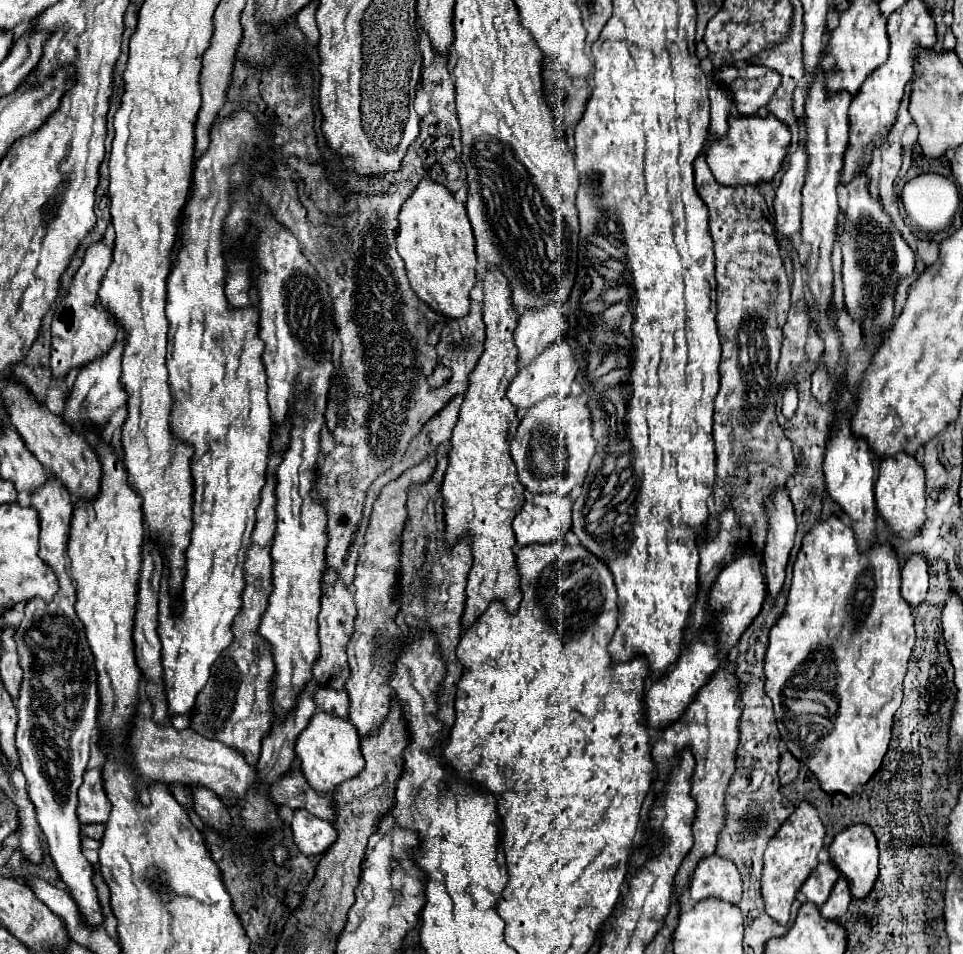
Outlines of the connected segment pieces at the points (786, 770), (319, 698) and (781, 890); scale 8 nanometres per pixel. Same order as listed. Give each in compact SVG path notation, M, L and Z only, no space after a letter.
M784 753L782 759L780 759L780 769L778 769L780 787L792 783L796 779L796 775L798 775L798 769L800 769L800 763L790 753Z
M322 687L322 689L318 689L314 693L314 703L316 703L316 709L320 707L318 711L348 719L350 701L348 701L348 693L346 691L334 691L334 689L324 689Z
M804 801L796 807L796 811L788 817L788 821L784 821L784 825L766 845L764 867L762 867L762 899L766 913L780 925L788 923L790 905L796 897L796 891L802 887L802 883L808 879L810 871L818 863L818 853L822 851L824 835L826 829L818 817L818 811Z

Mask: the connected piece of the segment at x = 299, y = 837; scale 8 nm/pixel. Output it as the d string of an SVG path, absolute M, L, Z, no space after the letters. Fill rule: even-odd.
M304 809L294 811L290 827L294 833L294 843L304 855L322 855L336 841L336 829L332 823L318 819Z

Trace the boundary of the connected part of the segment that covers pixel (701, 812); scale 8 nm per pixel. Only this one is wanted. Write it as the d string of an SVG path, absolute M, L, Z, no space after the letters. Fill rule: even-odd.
M724 659L722 667L712 675L708 685L704 685L698 691L696 699L688 705L684 717L672 723L670 727L662 729L662 739L652 749L652 757L660 771L654 791L662 789L666 775L678 763L680 749L688 747L696 759L696 769L692 775L692 797L698 803L698 811L694 819L694 847L682 861L680 871L676 875L676 899L682 893L682 889L688 885L688 879L696 869L698 861L714 853L718 835L724 827L724 793L734 773L734 759L736 759L736 747L738 747L738 721L740 721L740 687L734 675L734 667L736 667L734 661Z

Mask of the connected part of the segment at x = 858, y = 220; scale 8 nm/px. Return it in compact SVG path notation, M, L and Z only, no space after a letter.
M858 175L850 185L848 207L846 207L846 223L844 223L844 299L848 305L848 313L862 323L864 333L884 333L894 315L894 289L900 277L914 271L914 253L892 225L884 207L870 195L868 175Z

